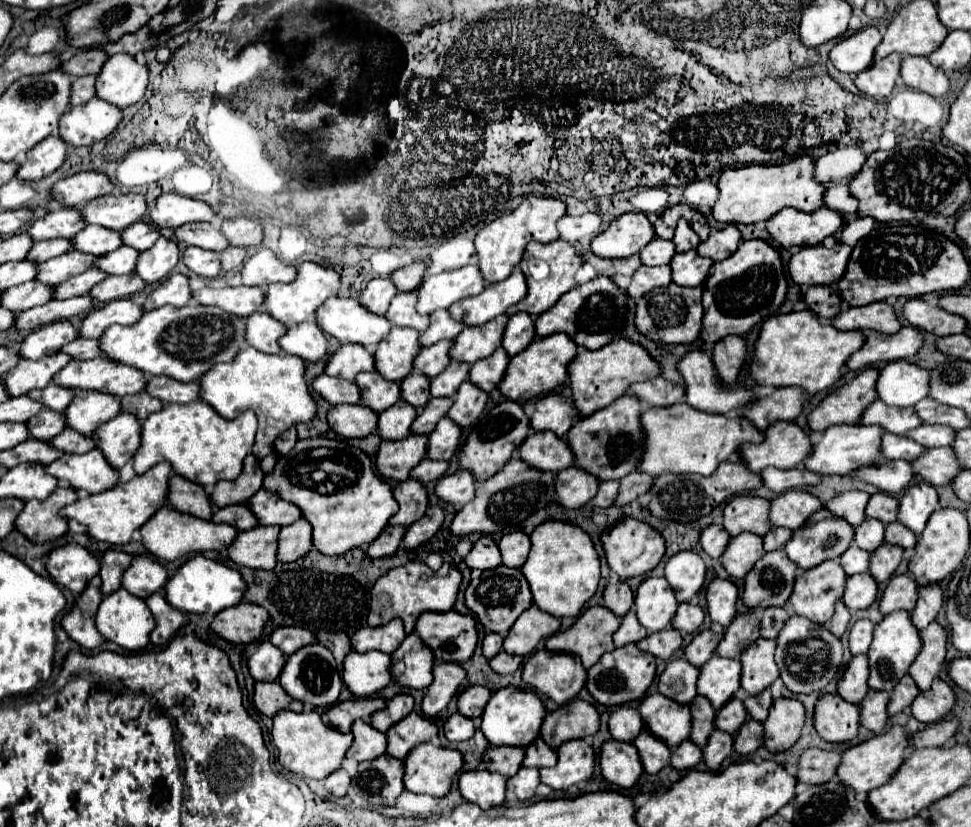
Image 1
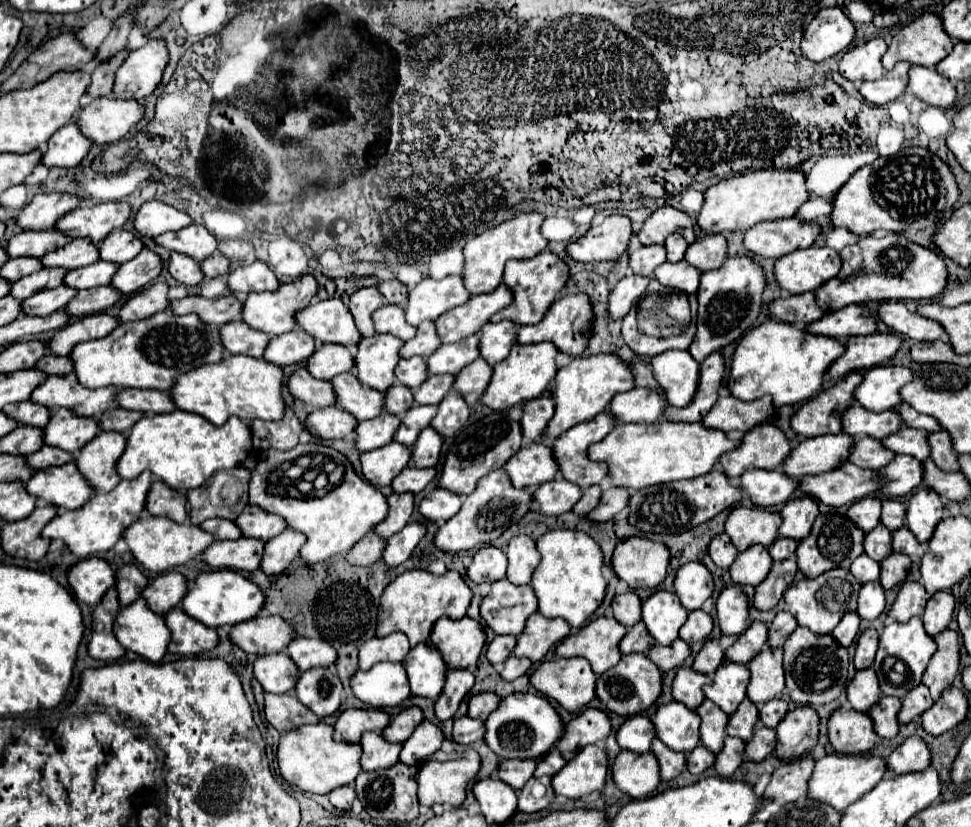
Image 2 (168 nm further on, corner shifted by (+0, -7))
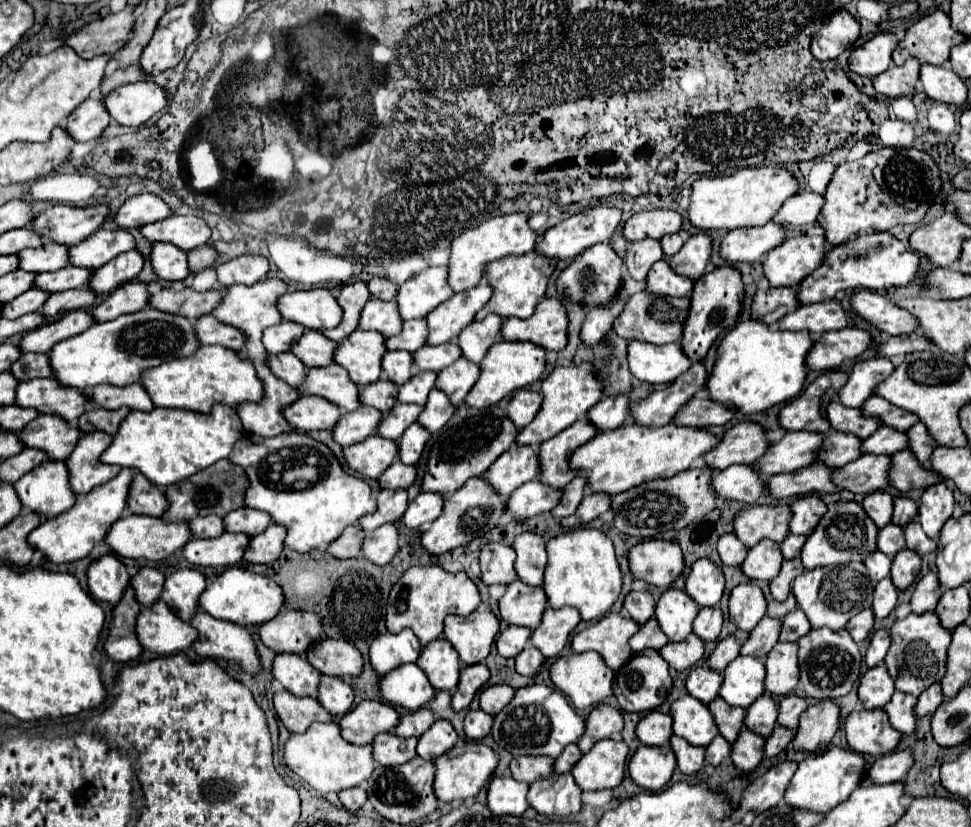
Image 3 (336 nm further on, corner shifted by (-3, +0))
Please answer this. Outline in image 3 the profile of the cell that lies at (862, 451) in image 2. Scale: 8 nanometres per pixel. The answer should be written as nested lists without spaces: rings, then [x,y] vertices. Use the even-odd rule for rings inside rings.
[[[835,430],[827,432],[823,450],[819,452],[819,460],[831,468],[841,468],[843,464],[857,460],[857,456],[863,456],[861,444],[863,444],[863,440],[853,434],[843,434],[843,432],[835,432]]]

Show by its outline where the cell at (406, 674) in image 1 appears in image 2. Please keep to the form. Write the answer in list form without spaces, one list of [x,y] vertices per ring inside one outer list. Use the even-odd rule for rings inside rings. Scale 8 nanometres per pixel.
[[[420,643],[410,651],[410,655],[406,655],[404,667],[410,679],[412,695],[436,701],[444,689],[448,671],[442,653],[432,643]]]

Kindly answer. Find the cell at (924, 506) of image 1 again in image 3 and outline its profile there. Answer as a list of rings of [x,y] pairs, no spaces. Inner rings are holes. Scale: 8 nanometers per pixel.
[[[943,482],[925,488],[919,500],[919,522],[929,538],[939,538],[943,524],[953,514],[953,502],[953,492]]]

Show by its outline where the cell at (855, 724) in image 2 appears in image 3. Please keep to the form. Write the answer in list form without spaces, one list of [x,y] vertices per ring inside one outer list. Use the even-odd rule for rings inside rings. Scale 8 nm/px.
[[[855,710],[845,720],[845,736],[853,752],[883,756],[897,748],[903,734],[891,728],[885,710]]]

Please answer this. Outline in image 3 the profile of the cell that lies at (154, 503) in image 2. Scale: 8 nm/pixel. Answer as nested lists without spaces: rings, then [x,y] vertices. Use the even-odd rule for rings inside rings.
[[[139,472],[133,478],[127,506],[135,514],[147,514],[147,516],[161,516],[165,514],[165,508],[169,508],[169,500],[165,500],[165,494],[155,484],[149,484],[145,476]]]

